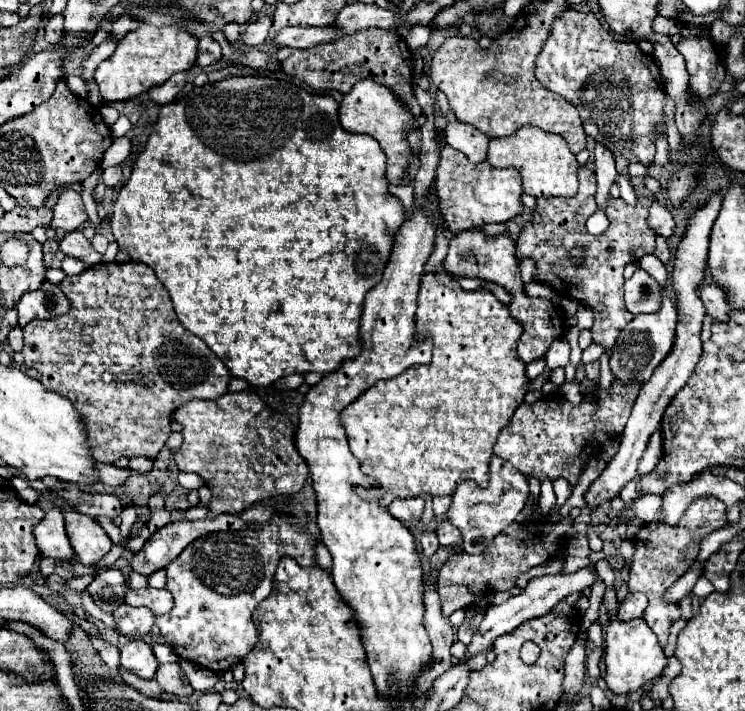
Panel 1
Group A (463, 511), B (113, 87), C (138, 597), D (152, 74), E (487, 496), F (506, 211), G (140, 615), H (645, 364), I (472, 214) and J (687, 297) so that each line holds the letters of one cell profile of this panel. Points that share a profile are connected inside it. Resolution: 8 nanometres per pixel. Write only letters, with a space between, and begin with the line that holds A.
A E
B D
C
F I
G
H
J

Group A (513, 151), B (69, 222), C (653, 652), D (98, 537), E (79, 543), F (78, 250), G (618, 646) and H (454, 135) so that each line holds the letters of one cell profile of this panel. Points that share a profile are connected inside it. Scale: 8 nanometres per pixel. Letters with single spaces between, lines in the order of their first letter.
A
B
C G
D E
F
H

